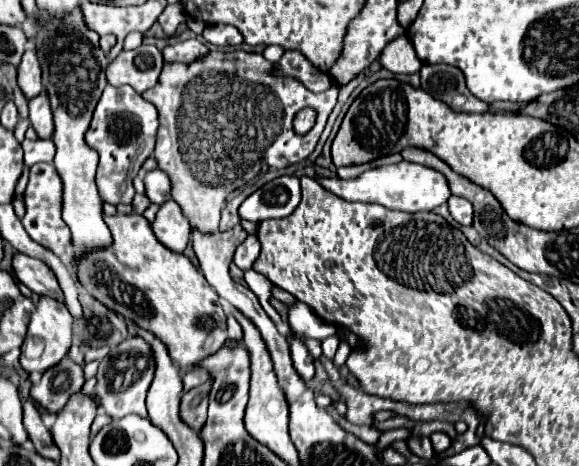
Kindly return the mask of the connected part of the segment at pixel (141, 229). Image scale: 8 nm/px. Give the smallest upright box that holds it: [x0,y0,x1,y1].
[72,214,228,372]

